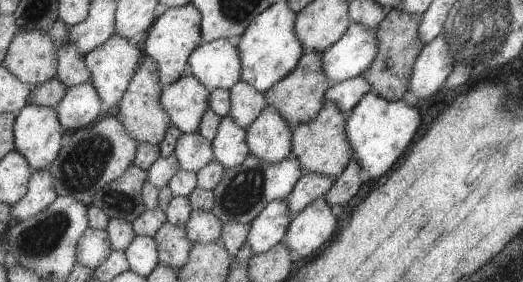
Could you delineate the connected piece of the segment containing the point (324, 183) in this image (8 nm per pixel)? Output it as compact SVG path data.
M306 172L295 186L291 195L286 199L291 212L299 215L307 209L317 198L326 197L336 182L335 178L318 174L317 172Z

